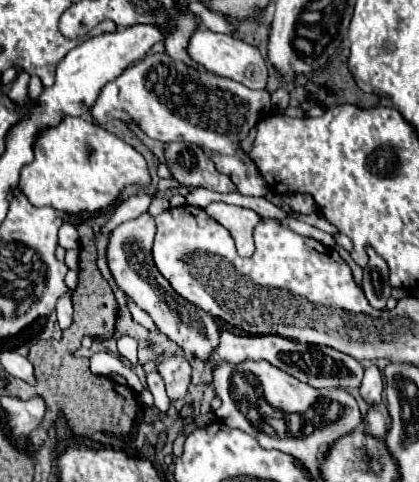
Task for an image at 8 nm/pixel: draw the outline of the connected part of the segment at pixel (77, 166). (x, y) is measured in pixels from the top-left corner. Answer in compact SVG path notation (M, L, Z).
M64 116L58 126L44 128L34 140L34 160L20 172L18 190L32 206L52 206L62 212L98 212L110 206L126 184L150 182L148 166L142 154L116 134L84 118Z

